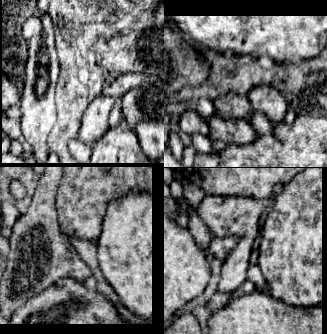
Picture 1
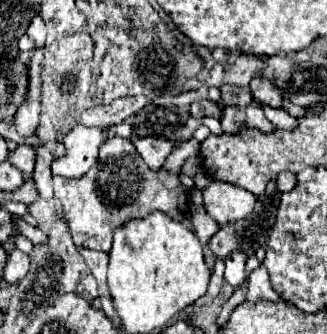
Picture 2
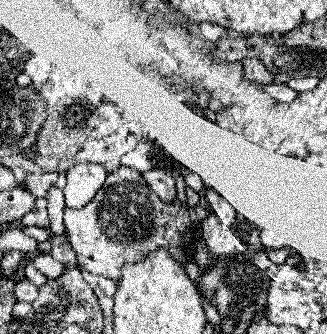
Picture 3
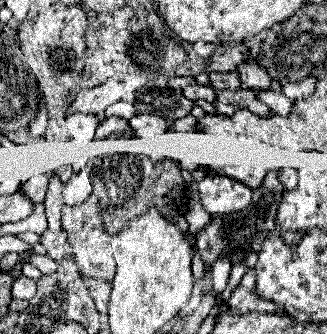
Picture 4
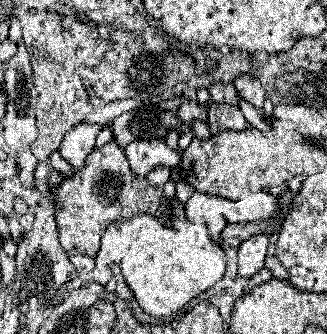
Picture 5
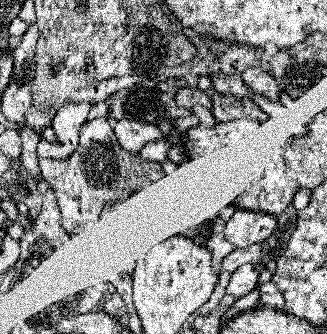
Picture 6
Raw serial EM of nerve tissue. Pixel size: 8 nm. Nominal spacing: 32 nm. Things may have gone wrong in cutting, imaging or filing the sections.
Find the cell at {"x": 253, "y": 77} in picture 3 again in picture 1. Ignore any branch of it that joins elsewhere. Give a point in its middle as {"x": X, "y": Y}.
{"x": 264, "y": 99}

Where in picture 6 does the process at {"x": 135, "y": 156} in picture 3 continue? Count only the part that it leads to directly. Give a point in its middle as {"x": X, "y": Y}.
{"x": 99, "y": 111}

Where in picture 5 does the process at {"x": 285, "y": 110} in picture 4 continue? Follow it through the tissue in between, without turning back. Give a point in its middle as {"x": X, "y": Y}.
{"x": 252, "y": 116}

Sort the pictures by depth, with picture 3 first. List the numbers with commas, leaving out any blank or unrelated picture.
3, 4, 2, 6, 5, 1

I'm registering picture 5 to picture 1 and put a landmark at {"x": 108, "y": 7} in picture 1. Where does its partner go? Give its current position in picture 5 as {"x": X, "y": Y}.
{"x": 97, "y": 36}

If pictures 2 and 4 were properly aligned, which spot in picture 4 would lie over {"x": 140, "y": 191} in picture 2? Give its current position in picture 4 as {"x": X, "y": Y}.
{"x": 136, "y": 182}

